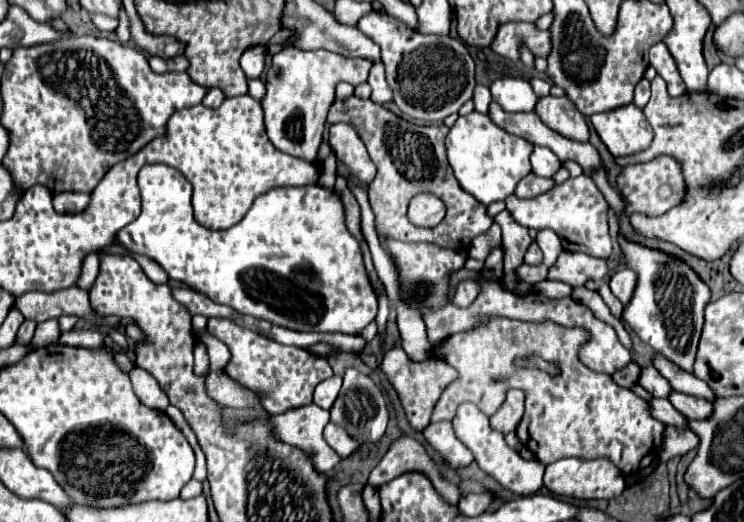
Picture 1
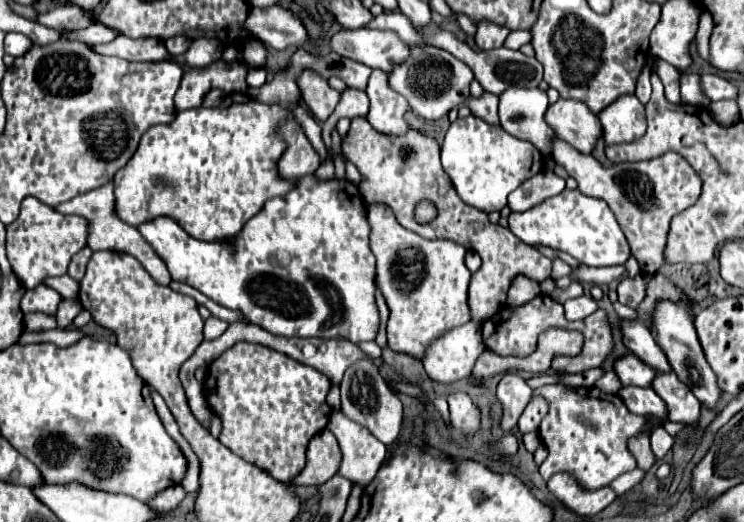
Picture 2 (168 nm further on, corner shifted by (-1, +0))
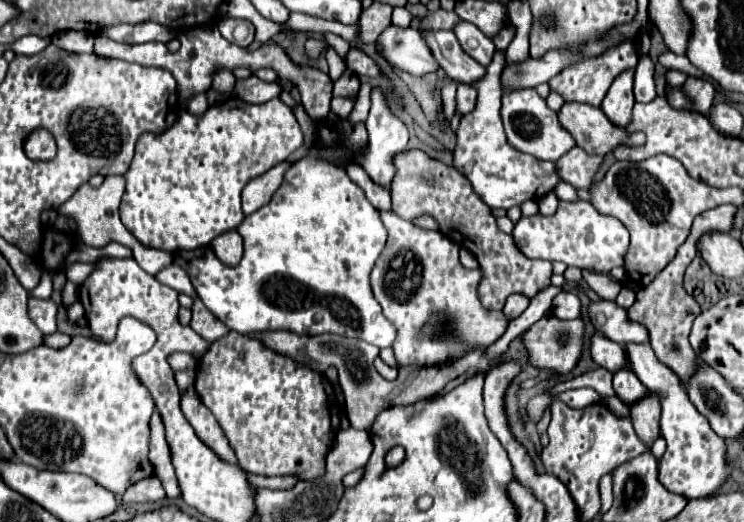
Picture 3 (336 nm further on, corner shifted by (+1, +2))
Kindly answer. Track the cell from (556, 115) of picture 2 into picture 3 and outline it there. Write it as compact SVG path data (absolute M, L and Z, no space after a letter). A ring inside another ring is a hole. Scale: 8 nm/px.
M568 102L558 112L558 118L560 124L574 136L576 144L588 154L606 156L622 142L630 146L642 146L646 142L642 132L628 134L624 128L610 124L606 114L596 106Z

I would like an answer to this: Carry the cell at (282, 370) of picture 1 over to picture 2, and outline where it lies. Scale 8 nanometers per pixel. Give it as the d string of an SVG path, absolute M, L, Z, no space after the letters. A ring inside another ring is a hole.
M236 342L232 348L228 348L210 364L204 380L208 406L222 416L220 442L246 462L268 470L280 482L290 482L304 470L308 440L320 432L330 418L330 406L324 400L328 388L330 380L316 368L300 364L278 350L254 342Z

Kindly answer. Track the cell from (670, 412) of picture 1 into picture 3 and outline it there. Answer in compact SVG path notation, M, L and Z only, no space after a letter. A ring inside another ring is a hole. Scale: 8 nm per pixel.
M622 368L622 372L616 372L614 374L614 390L616 390L618 398L624 404L628 404L628 406L634 404L634 402L638 402L640 398L644 398L648 394L646 386L628 368Z

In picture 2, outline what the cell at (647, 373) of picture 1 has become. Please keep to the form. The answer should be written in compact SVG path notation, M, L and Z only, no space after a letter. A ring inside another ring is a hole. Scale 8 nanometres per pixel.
M628 354L614 364L614 372L618 374L624 386L650 386L652 378L656 378L656 370L644 364L638 356Z

